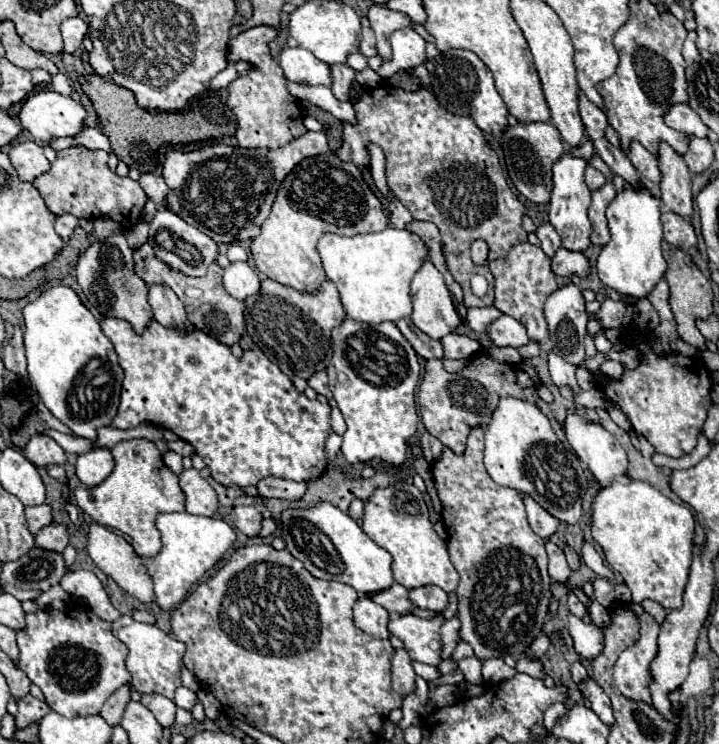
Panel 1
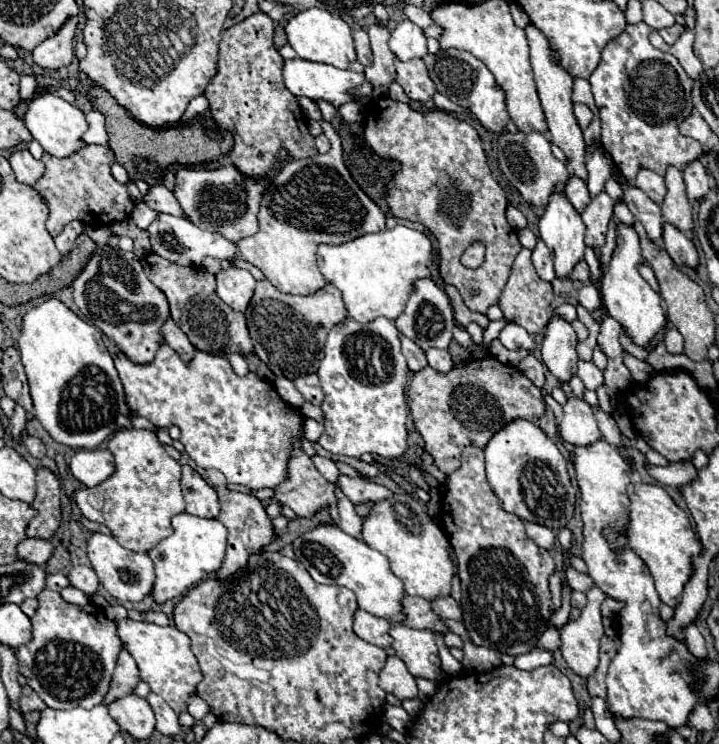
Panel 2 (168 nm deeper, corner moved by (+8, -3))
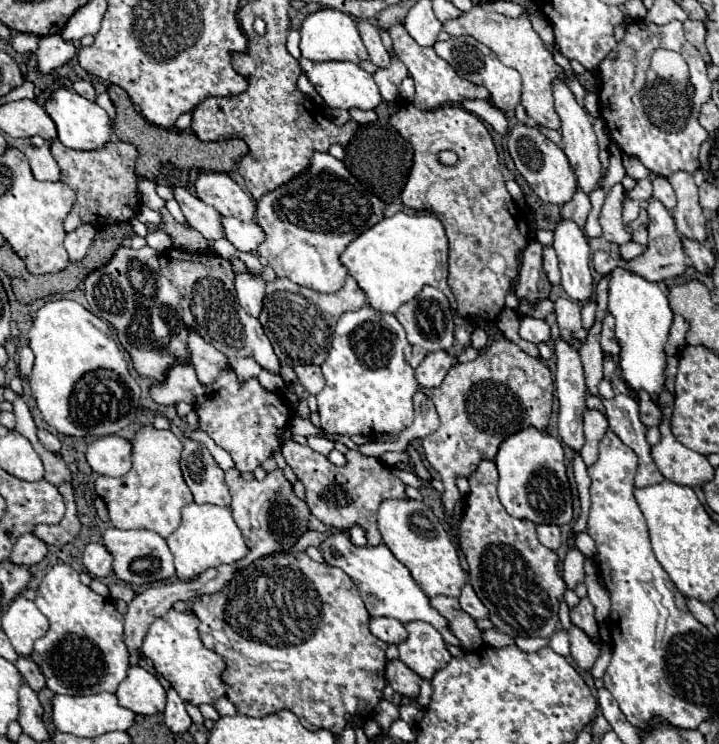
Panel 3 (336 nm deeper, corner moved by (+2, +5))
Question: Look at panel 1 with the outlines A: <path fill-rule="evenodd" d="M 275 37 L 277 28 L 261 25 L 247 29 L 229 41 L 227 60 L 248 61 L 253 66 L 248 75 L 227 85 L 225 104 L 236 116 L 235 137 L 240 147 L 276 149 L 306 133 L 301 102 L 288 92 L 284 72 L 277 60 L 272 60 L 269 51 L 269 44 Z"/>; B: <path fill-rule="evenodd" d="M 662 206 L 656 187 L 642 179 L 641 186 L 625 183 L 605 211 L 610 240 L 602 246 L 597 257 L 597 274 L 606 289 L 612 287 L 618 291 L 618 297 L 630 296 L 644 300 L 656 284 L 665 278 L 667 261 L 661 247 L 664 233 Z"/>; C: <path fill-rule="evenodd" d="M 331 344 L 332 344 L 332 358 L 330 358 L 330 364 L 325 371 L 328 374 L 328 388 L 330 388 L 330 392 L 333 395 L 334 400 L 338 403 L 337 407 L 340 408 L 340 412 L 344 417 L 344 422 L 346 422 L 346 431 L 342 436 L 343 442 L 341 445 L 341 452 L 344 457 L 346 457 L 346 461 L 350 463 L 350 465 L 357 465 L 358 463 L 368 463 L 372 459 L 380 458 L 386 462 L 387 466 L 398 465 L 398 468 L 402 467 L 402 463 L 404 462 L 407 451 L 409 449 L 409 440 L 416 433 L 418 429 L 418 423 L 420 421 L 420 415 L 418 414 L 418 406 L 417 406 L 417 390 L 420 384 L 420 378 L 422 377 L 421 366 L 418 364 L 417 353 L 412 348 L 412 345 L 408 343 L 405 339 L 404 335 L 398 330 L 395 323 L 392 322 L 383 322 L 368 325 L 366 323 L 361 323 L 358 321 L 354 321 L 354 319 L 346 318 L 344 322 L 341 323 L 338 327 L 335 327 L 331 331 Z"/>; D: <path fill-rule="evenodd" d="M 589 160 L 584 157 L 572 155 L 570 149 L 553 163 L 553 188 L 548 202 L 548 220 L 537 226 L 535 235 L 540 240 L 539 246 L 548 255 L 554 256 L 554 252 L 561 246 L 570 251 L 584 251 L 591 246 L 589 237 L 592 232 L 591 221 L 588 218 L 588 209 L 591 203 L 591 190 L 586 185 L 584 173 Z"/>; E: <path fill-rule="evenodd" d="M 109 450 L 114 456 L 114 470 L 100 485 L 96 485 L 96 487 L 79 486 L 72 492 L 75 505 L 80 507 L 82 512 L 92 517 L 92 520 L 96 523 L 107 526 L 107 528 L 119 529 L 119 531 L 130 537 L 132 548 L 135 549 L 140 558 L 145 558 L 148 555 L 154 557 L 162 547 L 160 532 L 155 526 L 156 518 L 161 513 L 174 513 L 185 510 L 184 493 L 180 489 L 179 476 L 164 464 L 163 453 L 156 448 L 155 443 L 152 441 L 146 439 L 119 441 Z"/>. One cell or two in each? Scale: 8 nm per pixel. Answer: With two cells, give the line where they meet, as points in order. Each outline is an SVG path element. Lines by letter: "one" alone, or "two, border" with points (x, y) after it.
A: one
B: one
C: one
D: two, border (548, 218), (552, 227), (559, 235), (562, 245)
E: one

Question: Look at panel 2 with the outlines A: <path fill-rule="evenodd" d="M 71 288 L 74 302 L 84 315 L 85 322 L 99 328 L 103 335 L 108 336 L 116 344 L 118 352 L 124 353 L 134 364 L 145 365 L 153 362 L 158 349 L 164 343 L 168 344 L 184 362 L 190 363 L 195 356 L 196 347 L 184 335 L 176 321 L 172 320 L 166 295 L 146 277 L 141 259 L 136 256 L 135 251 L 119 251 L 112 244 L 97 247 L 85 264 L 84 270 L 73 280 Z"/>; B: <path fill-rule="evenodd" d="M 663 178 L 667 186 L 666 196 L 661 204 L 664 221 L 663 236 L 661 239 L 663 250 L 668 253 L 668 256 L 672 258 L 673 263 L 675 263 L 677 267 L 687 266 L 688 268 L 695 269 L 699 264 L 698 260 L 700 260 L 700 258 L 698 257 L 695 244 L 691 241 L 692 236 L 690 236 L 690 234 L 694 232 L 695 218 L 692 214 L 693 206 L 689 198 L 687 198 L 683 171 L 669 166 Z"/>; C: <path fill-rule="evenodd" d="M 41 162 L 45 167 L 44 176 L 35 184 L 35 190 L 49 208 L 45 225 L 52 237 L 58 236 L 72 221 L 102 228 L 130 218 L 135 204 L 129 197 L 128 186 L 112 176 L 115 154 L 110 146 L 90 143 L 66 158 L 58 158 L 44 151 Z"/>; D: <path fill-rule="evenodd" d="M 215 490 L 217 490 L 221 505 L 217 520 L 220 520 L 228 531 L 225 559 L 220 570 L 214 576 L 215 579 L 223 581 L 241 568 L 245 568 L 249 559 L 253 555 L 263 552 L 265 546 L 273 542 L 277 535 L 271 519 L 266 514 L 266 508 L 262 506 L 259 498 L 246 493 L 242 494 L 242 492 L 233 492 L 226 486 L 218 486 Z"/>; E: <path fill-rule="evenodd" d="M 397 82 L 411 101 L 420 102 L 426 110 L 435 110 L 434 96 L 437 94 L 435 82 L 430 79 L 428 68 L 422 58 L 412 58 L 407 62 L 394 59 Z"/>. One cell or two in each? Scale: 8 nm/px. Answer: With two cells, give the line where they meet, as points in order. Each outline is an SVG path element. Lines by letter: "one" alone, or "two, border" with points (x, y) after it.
A: two, border (170, 317), (160, 328), (160, 333), (165, 342)
B: two, border (664, 222), (667, 221), (675, 225), (689, 235)
C: one
D: one
E: one

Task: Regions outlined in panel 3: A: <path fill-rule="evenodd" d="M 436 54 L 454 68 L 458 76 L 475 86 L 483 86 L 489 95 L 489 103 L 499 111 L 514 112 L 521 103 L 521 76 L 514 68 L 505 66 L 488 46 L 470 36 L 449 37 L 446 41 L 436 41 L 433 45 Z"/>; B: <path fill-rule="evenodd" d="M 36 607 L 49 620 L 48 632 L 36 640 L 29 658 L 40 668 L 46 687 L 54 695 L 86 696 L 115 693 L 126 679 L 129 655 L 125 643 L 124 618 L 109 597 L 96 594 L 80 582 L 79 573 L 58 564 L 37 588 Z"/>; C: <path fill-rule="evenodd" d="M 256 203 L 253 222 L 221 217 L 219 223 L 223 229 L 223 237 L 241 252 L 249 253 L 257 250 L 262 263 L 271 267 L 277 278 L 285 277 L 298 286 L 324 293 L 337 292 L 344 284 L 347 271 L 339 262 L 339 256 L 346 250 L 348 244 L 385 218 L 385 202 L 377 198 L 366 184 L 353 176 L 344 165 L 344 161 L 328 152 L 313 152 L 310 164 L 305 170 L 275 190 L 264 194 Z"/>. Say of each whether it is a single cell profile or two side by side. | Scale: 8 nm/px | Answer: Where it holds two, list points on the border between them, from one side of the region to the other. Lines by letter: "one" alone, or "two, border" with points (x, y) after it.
A: one
B: one
C: two, border (256, 220), (264, 236), (257, 249)

